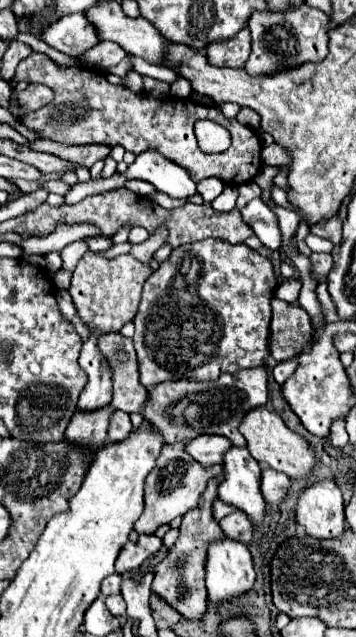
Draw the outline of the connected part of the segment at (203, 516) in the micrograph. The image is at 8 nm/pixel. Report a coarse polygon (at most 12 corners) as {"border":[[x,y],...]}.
{"border":[[208,482],[154,566],[152,592],[184,620],[208,610],[208,546],[220,542]]}

